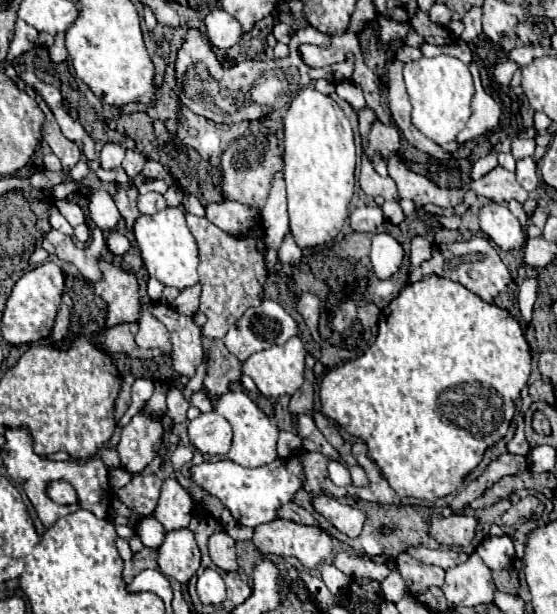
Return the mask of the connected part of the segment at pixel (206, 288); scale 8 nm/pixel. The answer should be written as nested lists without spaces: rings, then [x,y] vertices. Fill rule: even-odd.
[[[187,214],[187,226],[199,246],[199,276],[201,276],[201,306],[199,310],[207,316],[201,332],[207,338],[223,338],[229,326],[235,324],[243,312],[251,306],[263,302],[263,284],[267,280],[265,270],[265,234],[257,224],[243,236],[231,236],[209,224],[207,218],[197,218]]]

